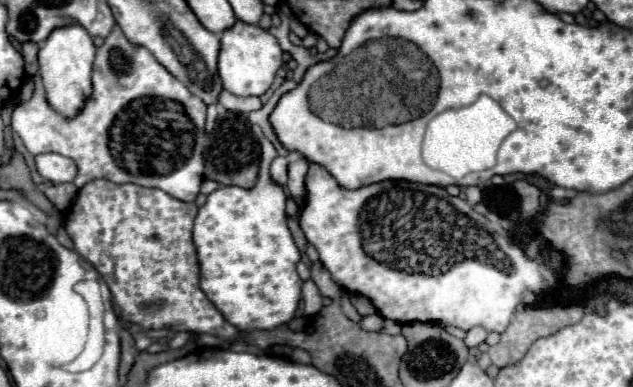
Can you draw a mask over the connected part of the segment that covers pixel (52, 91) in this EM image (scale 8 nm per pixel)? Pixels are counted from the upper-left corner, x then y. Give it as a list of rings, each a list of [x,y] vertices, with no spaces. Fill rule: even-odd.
[[[80,24],[54,28],[50,36],[40,44],[38,52],[38,64],[40,64],[40,76],[46,88],[46,98],[50,106],[60,112],[62,116],[76,116],[86,102],[86,98],[92,94],[90,74],[92,74],[92,62],[94,62],[94,40],[92,36],[80,28]]]

